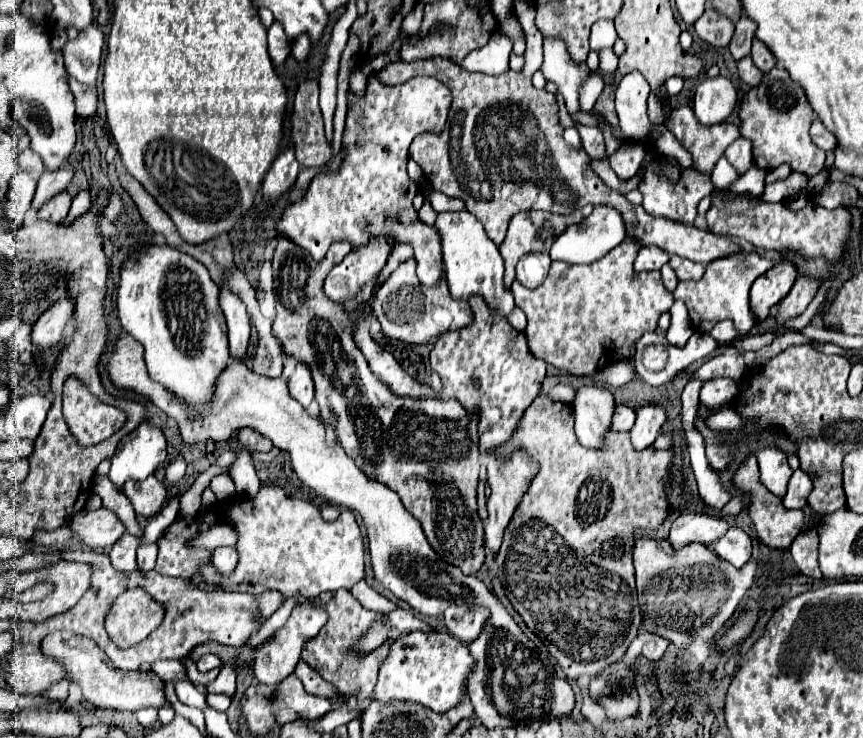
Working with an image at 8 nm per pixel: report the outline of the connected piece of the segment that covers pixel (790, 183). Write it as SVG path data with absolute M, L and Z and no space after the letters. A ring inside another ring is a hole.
M791 172L789 178L785 180L777 180L773 184L769 184L763 192L763 198L767 202L781 202L797 192L801 192L803 188L807 188L807 182L809 182L809 176L807 174L801 174L801 172Z

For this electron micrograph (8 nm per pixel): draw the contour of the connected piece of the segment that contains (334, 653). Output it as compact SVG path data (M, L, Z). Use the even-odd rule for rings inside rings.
M339 590L337 594L325 598L325 600L317 598L317 602L313 602L313 606L325 606L325 612L329 614L329 622L321 628L321 634L317 634L317 638L311 638L311 642L305 644L305 650L301 652L301 660L305 660L309 666L313 666L327 682L337 686L337 690L343 692L347 698L351 698L351 696L357 698L359 706L361 706L361 702L369 702L369 698L373 694L373 686L377 684L379 666L381 666L381 662L385 662L385 654L389 654L389 642L393 642L393 640L387 638L377 650L373 650L365 656L359 654L357 646L365 638L365 632L369 630L369 626L375 620L385 618L385 614L367 610L365 606L359 604L359 600L355 600L351 596L349 590Z

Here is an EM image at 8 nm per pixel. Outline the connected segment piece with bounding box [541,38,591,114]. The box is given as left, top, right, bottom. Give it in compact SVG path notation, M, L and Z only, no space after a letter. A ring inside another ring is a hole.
M553 38L543 40L543 54L545 54L545 60L541 66L543 76L557 84L557 88L565 96L565 104L571 114L581 112L579 108L581 82L585 82L585 74L591 74L587 64L581 64L581 66L573 64L565 44Z

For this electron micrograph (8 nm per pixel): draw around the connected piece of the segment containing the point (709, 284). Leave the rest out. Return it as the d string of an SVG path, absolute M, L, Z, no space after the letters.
M737 250L735 254L727 254L721 256L713 262L709 262L705 266L705 274L701 280L693 280L693 282L679 282L673 296L677 300L683 300L687 310L689 310L689 318L693 322L693 328L697 332L711 332L711 328L719 322L729 318L739 334L745 334L753 328L753 314L749 312L749 288L753 284L753 280L757 276L761 276L763 272L767 272L769 268L773 268L777 264L777 260L767 260L761 254L757 254L755 250Z

